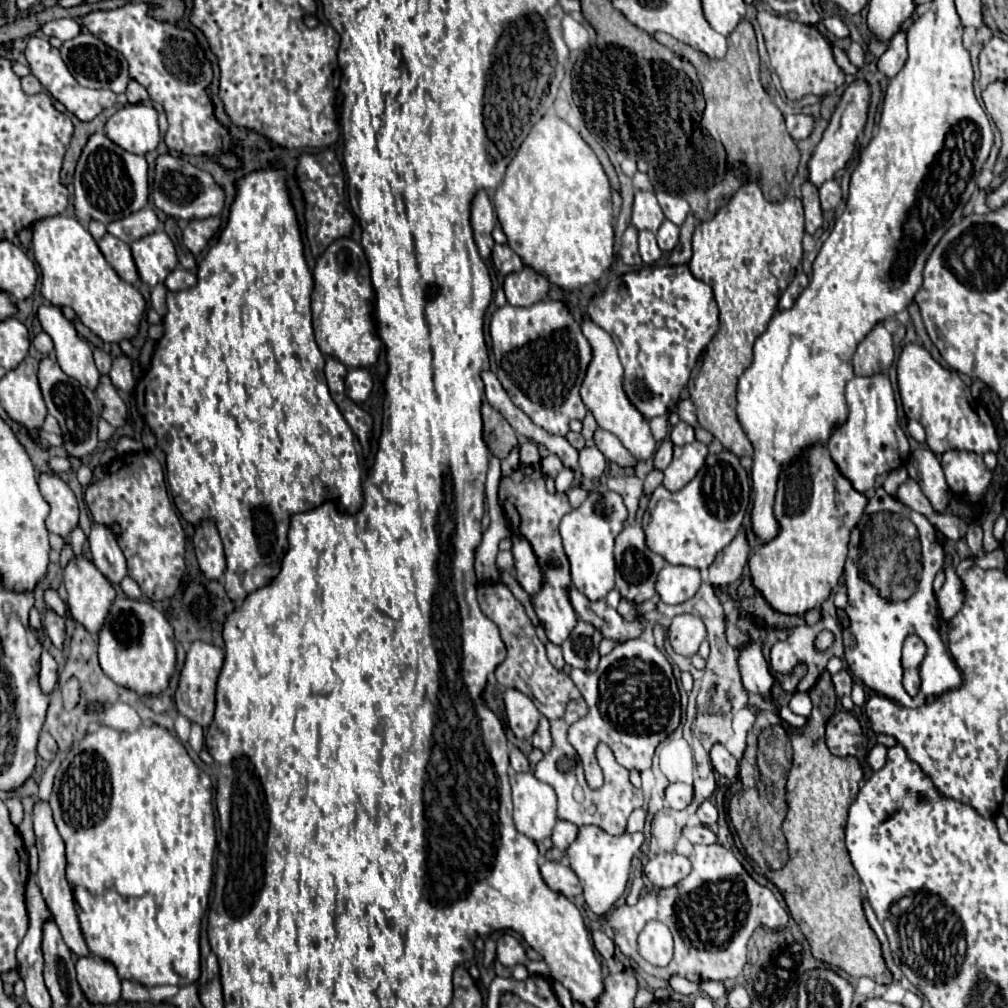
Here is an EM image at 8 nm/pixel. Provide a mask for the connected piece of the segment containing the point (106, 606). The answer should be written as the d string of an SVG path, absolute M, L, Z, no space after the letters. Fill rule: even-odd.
M74 558L64 568L64 584L68 590L68 610L76 622L80 622L90 634L98 634L100 626L104 626L104 618L116 598L116 590L112 584L100 574L100 570L86 558Z

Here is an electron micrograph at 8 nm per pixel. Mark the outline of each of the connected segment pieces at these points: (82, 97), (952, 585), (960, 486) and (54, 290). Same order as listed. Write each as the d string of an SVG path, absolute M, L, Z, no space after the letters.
M32 36L28 40L28 48L26 48L26 60L30 64L30 70L32 74L40 80L40 84L58 100L66 106L68 112L72 112L78 120L82 122L90 122L92 118L96 118L102 110L114 106L116 102L116 94L112 90L90 90L90 88L84 88L76 82L76 78L70 74L70 70L66 68L66 64L62 62L60 58L60 52L58 48L54 48L48 40L44 38L36 38Z
M946 554L944 558L944 574L946 574L946 582L942 586L942 590L938 592L938 606L942 612L944 620L950 620L952 616L956 616L956 612L962 608L964 602L964 590L962 590L962 582L952 566L952 556Z
M944 452L940 460L950 490L964 490L972 502L982 498L992 480L992 472L986 470L980 456L974 452Z
M50 216L38 220L34 224L32 250L42 272L42 296L50 304L70 306L78 320L104 342L132 340L138 334L142 314L146 312L144 296L132 284L118 278L90 232L76 218Z

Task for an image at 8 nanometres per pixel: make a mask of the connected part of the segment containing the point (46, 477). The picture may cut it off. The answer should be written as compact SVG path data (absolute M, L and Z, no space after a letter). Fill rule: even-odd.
M50 472L42 474L38 484L44 500L50 504L50 516L46 520L48 530L52 534L68 538L72 530L78 526L78 518L80 518L74 492L64 480L60 480L56 474L50 474Z

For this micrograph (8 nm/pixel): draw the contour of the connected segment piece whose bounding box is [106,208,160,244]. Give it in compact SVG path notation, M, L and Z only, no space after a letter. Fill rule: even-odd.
M142 208L136 214L130 214L128 218L110 222L106 228L110 234L114 234L116 238L124 240L126 244L132 244L136 240L140 240L142 236L148 236L152 232L158 230L158 216L152 208Z

